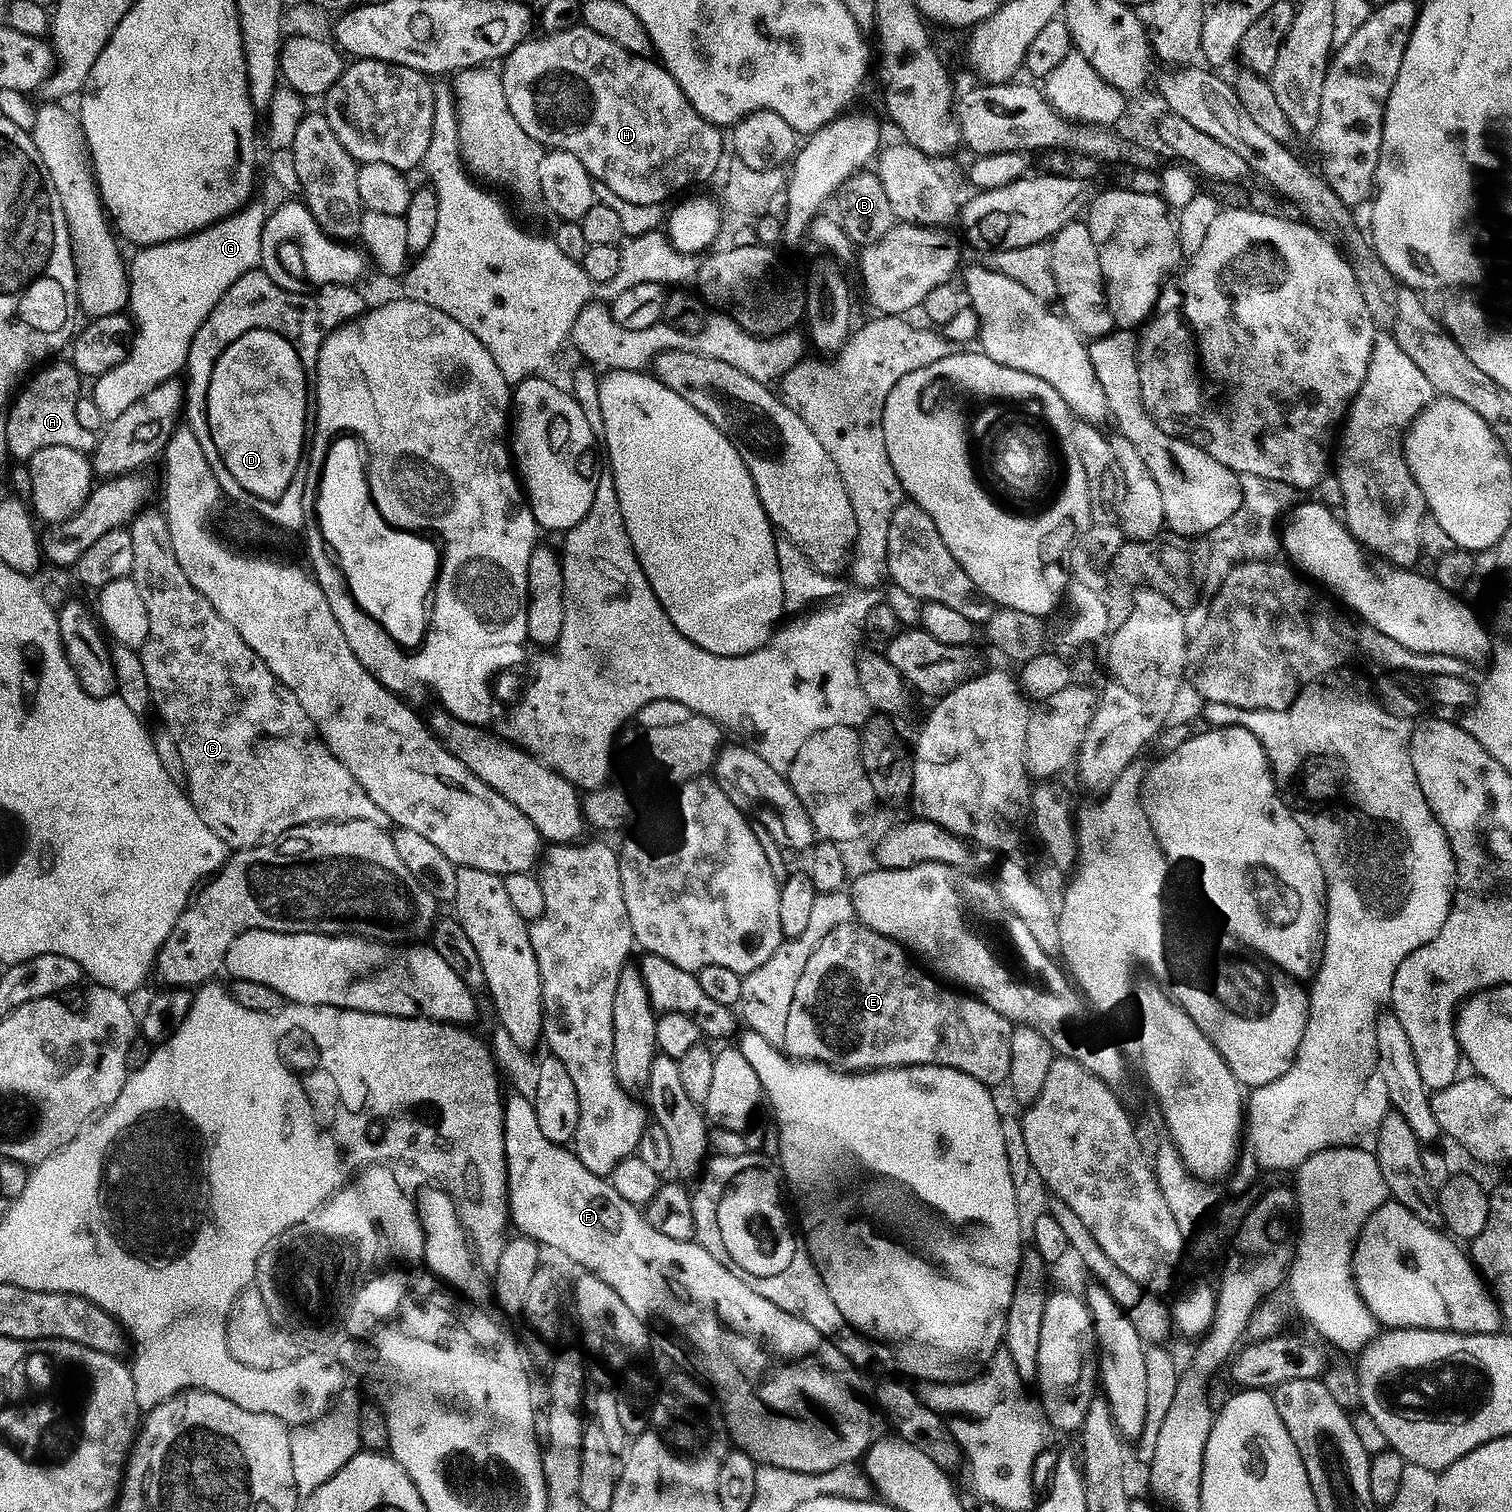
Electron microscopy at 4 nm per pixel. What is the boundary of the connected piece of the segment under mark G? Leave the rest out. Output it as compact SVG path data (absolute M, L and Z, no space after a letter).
M249 203L234 215L187 236L185 240L139 249L135 253L137 256L130 260L130 312L136 315L140 333L133 344L131 341L130 351L125 355L124 361L95 381L96 392L93 391L90 397L98 404L98 409L102 410L102 418L106 422L122 418L122 414L126 414L126 410L130 410L134 402L146 398L146 394L168 380L179 377L188 367L190 346L198 330L204 325L206 318L210 318L218 302L222 302L226 290L230 290L230 286L234 286L238 278L261 267L262 234L270 212L267 207L264 209L256 203Z

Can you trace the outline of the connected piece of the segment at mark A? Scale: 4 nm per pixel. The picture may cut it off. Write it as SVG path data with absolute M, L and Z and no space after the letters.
M56 363L41 367L23 385L22 391L15 397L8 412L6 442L9 457L13 461L31 461L32 456L38 454L38 450L46 450L50 446L66 446L70 450L78 450L85 454L96 451L98 436L90 433L78 422L78 402L82 397L81 377L71 363Z

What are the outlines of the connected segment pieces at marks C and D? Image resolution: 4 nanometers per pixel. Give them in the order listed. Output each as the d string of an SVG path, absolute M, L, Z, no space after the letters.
M152 511L141 512L130 525L133 538L133 570L130 578L136 583L138 590L144 592L142 598L146 601L146 610L150 610L150 638L146 638L146 646L139 649L139 654L142 665L145 666L146 677L149 679L155 711L160 711L160 716L164 719L161 720L163 727L167 728L174 742L178 742L178 751L182 754L183 764L186 765L188 779L186 792L194 810L198 810L202 822L206 822L206 826L210 826L210 830L214 830L214 834L218 834L218 838L222 838L222 842L226 842L232 850L261 847L265 842L271 841L268 840L271 836L283 837L295 829L307 828L309 824L370 822L379 828L391 829L393 822L390 814L386 814L386 810L381 810L374 802L374 798L370 798L370 794L362 790L358 778L354 778L354 774L350 774L350 770L346 770L346 766L342 766L340 759L330 751L310 714L302 710L302 702L298 702L292 691L276 679L275 674L266 666L266 662L262 662L262 658L258 658L258 654L254 654L254 650L246 646L242 634L238 634L238 630L234 630L234 626L230 626L230 622L226 622L226 618L222 618L222 614L218 614L218 610L210 606L207 598L192 585L190 578L186 578L186 570L178 566L178 558L172 549L172 532L168 528L168 517L163 511Z
M268 328L268 332L260 332L260 334L252 334L246 336L244 340L234 342L234 348L230 352L226 352L223 361L216 368L216 380L209 382L208 390L206 390L206 428L208 434L214 434L214 438L210 438L212 446L218 446L220 452L220 460L224 460L226 470L230 472L230 480L234 480L236 488L248 498L254 500L258 504L268 504L268 498L286 498L286 490L292 488L292 480L294 474L298 474L298 470L306 467L310 460L310 441L314 436L314 417L306 414L306 400L316 400L316 396L306 396L316 382L316 374L308 372L308 364L304 362L304 356L300 354L298 346L294 340L286 340L286 336L282 332L276 332L272 328Z

